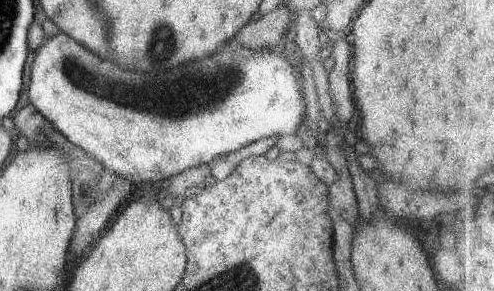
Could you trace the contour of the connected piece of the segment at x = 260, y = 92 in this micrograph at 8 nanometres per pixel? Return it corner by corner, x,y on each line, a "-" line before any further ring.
64,33
44,38
42,44
34,51
35,57
30,68
30,82
28,87
28,100
34,108
52,124
60,134
64,135
72,144
82,148
90,157
98,161
104,168
112,171
132,183
158,182
163,178
170,178
187,168
192,168
202,163
213,164
214,160
226,156
228,152
234,152
250,142
268,136
279,136
295,134
300,122
304,118
304,102
302,101
301,78
296,78
292,72
292,66
288,61
278,55
277,50
265,51
245,49
232,41
221,44
210,56
196,59
194,62
186,62
178,66
161,70
157,73
136,74
128,69
118,68
114,64
108,64
106,60
98,60
96,55
81,44
68,38

